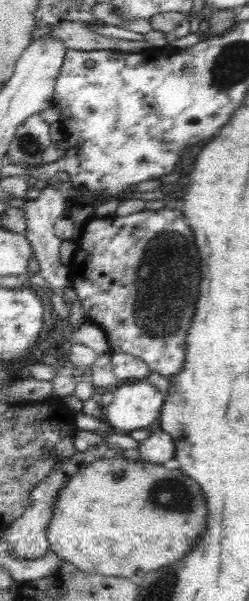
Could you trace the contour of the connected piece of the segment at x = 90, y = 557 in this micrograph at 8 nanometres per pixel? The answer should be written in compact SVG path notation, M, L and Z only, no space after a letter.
M108 454L105 458L94 458L80 469L58 489L56 495L57 501L45 534L49 549L61 561L76 563L75 567L86 574L132 577L140 582L160 565L178 561L191 548L196 535L205 529L207 510L200 486L171 464L149 464L142 459L131 460Z

